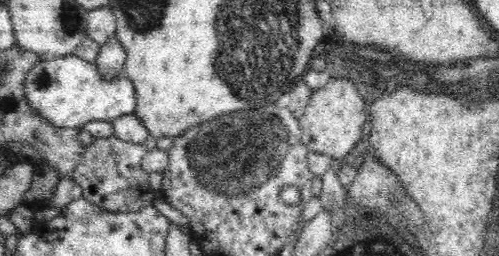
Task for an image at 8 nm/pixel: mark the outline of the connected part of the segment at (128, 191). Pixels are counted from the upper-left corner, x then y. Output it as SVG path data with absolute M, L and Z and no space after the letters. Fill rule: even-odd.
M114 134L109 138L98 138L84 147L79 162L74 168L72 179L81 186L83 198L101 209L111 212L137 212L140 208L149 206L153 201L153 189L149 185L149 173L141 168L142 158L147 154L147 147L143 144L125 142Z

